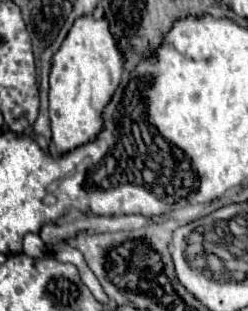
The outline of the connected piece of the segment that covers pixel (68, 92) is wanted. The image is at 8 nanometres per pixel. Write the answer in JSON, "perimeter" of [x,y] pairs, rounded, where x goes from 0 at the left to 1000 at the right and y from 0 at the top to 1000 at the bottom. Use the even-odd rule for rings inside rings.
{"perimeter":[[[375,51],[302,64],[254,148],[214,180],[214,219],[198,244],[198,379],[222,431],[214,476],[238,502],[302,482],[310,469],[375,457],[423,412],[415,360],[440,334],[440,315],[456,315],[472,277],[488,270],[488,232],[488,174],[440,103],[431,64],[375,64]]]}

